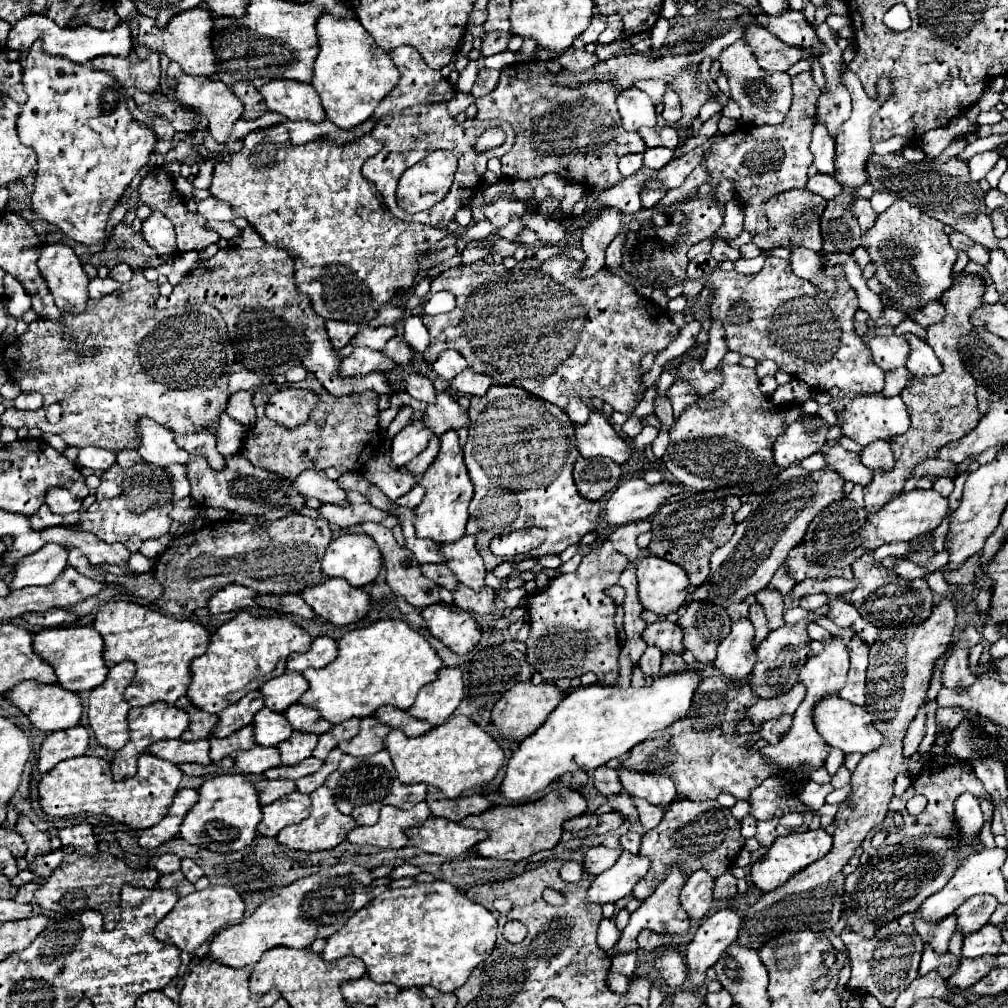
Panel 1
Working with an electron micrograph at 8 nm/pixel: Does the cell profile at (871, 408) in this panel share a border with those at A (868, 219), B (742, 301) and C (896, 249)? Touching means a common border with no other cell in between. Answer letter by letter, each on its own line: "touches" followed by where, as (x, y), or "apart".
A: apart
B: touches (869, 392)
C: apart

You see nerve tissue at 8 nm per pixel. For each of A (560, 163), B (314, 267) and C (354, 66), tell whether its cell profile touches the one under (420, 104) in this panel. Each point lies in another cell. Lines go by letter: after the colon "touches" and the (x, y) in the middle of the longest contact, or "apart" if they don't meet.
A: touches (482, 118)
B: touches (381, 194)
C: touches (393, 86)

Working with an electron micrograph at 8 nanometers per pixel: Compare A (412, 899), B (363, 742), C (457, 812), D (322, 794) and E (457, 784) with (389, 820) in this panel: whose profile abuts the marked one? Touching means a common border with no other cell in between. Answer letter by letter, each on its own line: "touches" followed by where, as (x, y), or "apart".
A: apart
B: apart
C: touches (428, 806)
D: touches (350, 831)
E: apart

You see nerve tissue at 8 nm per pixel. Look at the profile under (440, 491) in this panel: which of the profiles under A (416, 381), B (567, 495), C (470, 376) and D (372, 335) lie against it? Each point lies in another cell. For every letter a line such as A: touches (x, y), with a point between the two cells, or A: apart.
A: apart
B: touches (473, 489)
C: apart
D: apart

